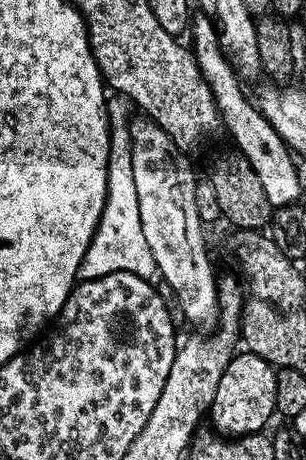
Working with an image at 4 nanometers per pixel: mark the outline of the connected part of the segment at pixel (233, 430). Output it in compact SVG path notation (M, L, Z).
M246 350L232 356L221 382L217 382L217 394L209 409L210 427L224 438L251 436L254 432L263 432L271 416L276 415L277 378L275 365L265 358Z

